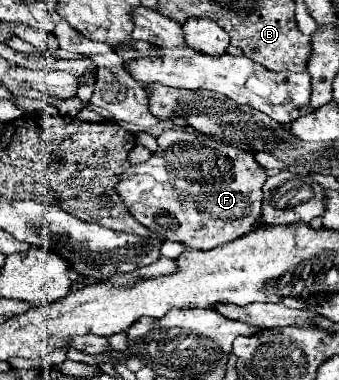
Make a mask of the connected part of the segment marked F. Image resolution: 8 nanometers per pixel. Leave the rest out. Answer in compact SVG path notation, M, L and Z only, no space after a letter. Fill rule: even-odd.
M167 131L157 137L159 149L147 163L133 165L117 181L117 195L125 209L143 227L161 235L163 239L179 241L189 249L209 251L233 239L239 239L257 229L261 221L263 185L267 181L265 169L255 161L251 149L239 149L227 143L213 141L205 135L197 137L185 131Z

